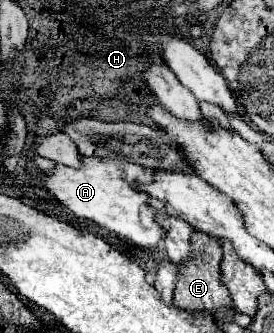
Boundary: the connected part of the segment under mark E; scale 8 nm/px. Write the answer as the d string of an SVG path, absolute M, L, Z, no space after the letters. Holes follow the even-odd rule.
M193 230L189 260L185 260L177 272L177 282L175 282L175 290L173 290L173 304L179 308L193 310L193 312L197 312L197 310L209 312L213 316L229 314L233 310L233 304L229 302L229 294L223 288L219 262L221 262L221 242L213 236L209 238L209 234L205 234L201 230ZM205 256L213 256L213 258L209 262L205 262Z

